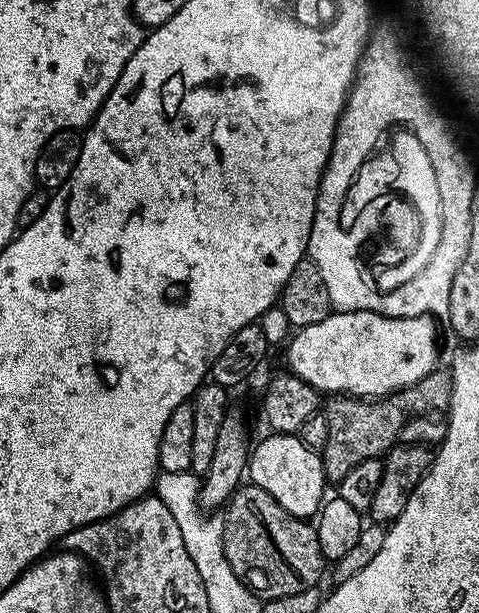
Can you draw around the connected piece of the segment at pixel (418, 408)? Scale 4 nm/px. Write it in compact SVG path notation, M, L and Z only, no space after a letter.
M436 368L417 384L396 390L386 398L368 400L350 396L335 396L326 403L325 413L329 424L329 436L321 451L323 477L328 483L338 484L361 460L382 459L383 455L399 442L399 429L407 418L415 414L433 414L446 411L451 400L451 376L446 369Z

